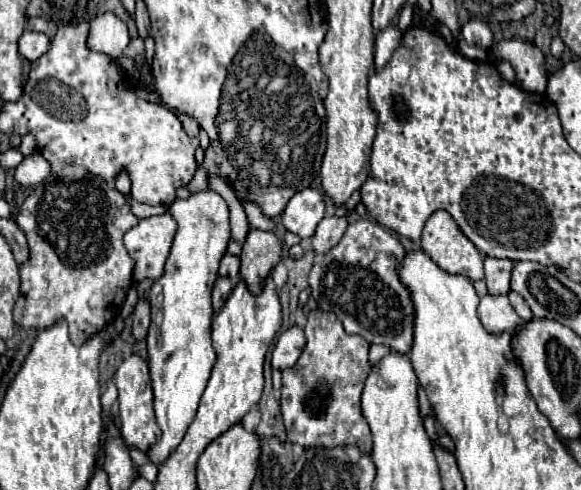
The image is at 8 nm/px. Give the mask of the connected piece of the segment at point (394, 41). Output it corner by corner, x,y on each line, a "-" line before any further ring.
388,27
388,31
384,31
384,35
376,37
376,45
374,45
374,69
384,69
394,53
394,49
398,47
402,39
402,33
398,27

